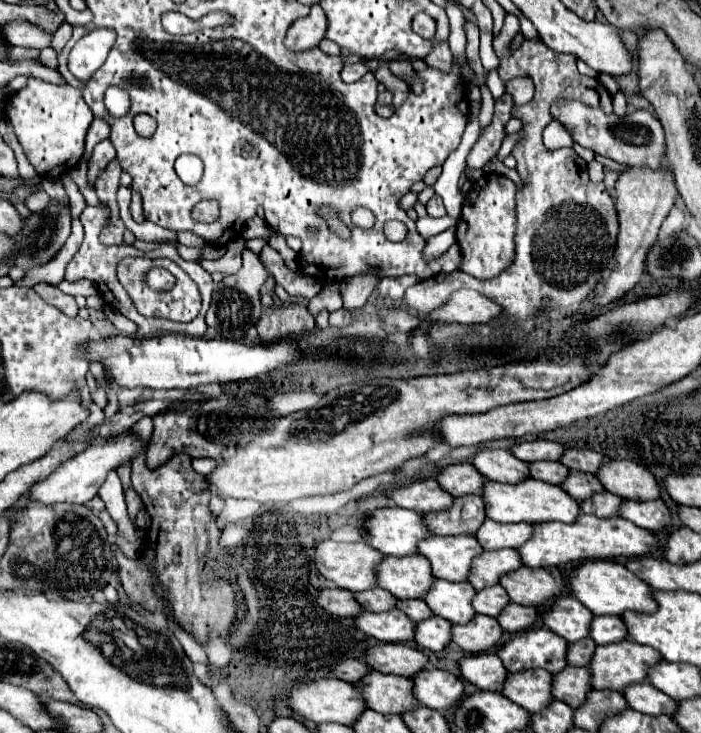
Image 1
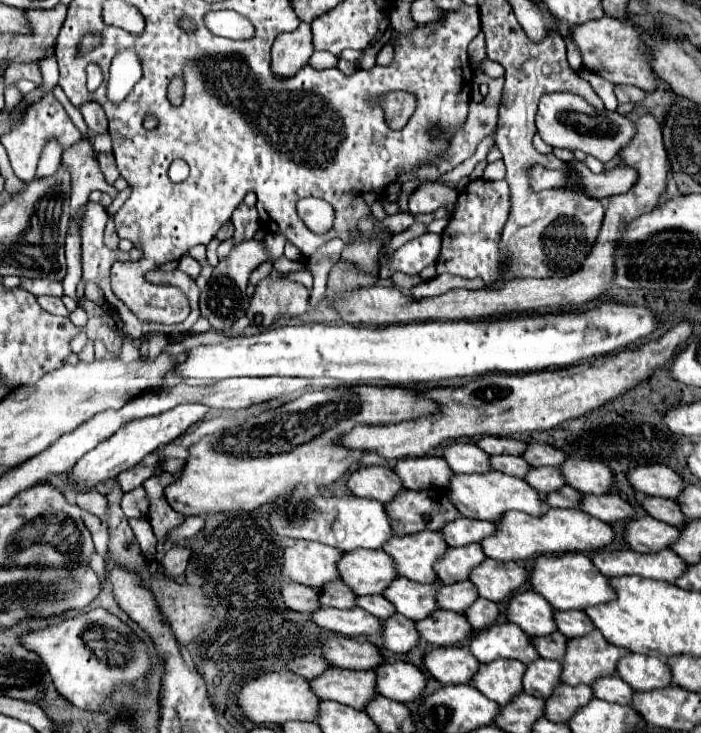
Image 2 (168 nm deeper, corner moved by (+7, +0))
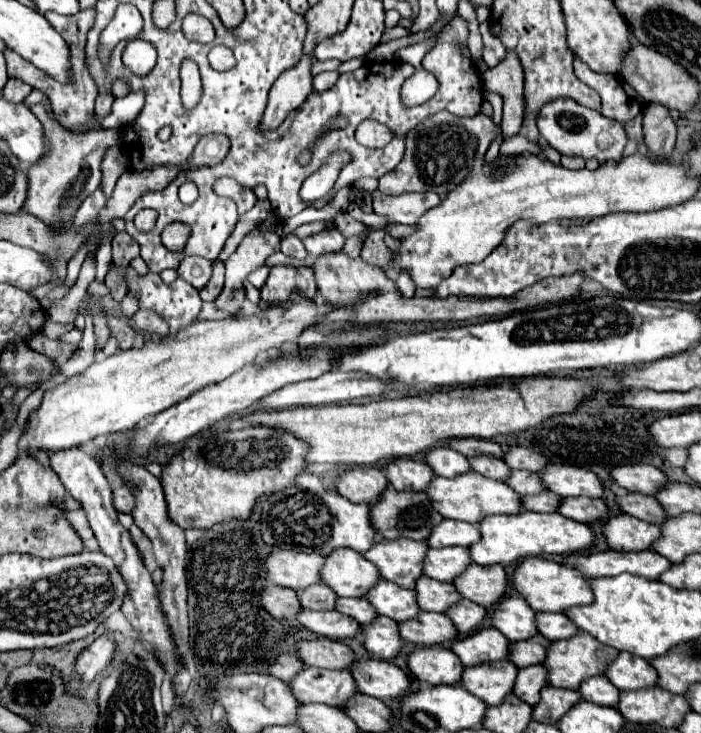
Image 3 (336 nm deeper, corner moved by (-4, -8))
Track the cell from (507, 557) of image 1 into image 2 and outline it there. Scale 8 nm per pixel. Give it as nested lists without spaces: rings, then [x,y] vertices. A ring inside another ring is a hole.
[[[466,545],[466,547],[450,547],[448,553],[436,563],[438,579],[444,585],[454,585],[458,581],[466,581],[470,571],[478,567],[486,559],[486,553],[480,545]]]

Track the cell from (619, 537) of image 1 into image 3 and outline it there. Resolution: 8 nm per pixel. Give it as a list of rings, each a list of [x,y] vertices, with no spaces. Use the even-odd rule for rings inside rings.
[[[519,511],[515,515],[487,515],[479,521],[479,541],[469,545],[471,561],[477,565],[509,565],[525,557],[539,555],[571,555],[593,545],[593,533],[587,525],[571,521],[561,513]]]

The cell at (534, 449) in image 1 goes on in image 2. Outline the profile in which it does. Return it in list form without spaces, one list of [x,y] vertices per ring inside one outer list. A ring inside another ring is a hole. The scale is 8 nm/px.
[[[482,437],[478,445],[490,455],[522,455],[526,451],[526,443],[510,437]]]

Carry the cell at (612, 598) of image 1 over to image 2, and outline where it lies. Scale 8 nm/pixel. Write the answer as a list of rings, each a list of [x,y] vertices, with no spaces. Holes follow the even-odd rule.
[[[566,553],[560,557],[538,557],[534,563],[534,573],[530,575],[530,583],[534,591],[546,597],[550,605],[558,611],[572,611],[572,609],[586,609],[594,605],[602,605],[616,599],[616,591],[610,585],[610,579],[602,575],[592,559],[582,553]]]

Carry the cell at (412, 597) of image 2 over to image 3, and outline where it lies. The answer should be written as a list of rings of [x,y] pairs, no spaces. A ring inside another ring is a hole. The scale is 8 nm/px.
[[[379,579],[365,593],[365,599],[375,607],[377,615],[385,615],[395,621],[415,617],[415,613],[421,611],[419,605],[415,605],[413,591],[399,589],[399,585],[391,585],[391,581],[383,581],[383,579]]]

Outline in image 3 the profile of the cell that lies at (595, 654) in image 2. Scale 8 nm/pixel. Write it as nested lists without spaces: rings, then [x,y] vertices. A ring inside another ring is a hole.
[[[579,631],[575,637],[569,639],[559,639],[553,641],[547,647],[545,653],[545,661],[541,663],[547,669],[547,681],[551,687],[563,687],[563,689],[577,689],[581,681],[595,677],[595,675],[603,675],[607,665],[617,657],[617,649],[611,649],[599,641],[595,641],[595,637],[591,637],[589,633]]]

